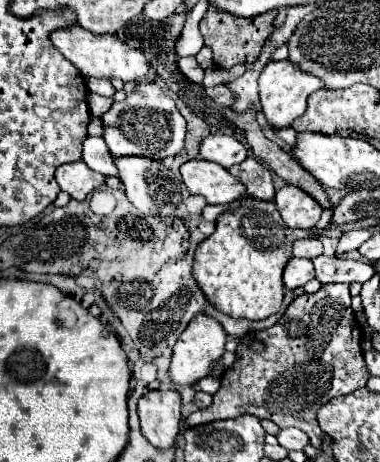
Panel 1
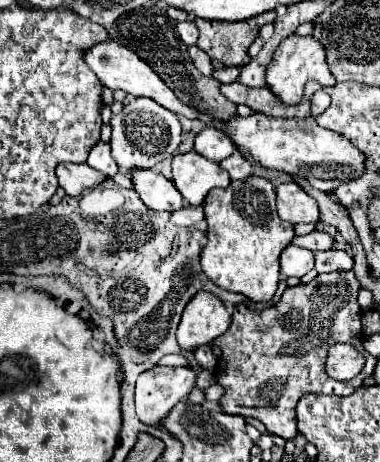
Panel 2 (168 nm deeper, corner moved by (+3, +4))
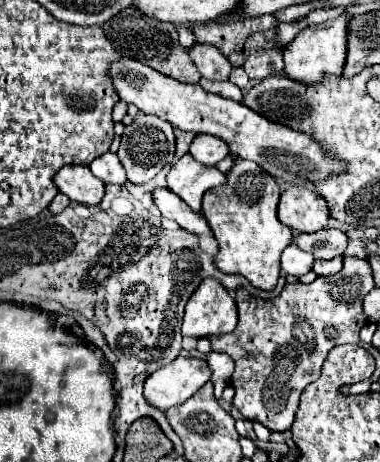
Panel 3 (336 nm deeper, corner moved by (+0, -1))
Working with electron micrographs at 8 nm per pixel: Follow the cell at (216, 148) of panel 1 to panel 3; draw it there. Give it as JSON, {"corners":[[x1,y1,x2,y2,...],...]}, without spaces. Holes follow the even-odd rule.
{"corners":[[197,135,191,143,189,153,203,165,217,165,221,159,229,155,229,147,223,139,211,135]]}

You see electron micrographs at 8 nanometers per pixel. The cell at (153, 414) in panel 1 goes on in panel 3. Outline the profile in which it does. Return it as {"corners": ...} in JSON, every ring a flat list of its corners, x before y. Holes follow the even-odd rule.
{"corners":[[177,357,147,377,143,387,145,401,159,411,177,407,195,395,209,381,209,375,211,371,205,359]]}

